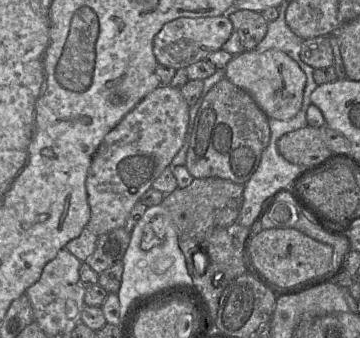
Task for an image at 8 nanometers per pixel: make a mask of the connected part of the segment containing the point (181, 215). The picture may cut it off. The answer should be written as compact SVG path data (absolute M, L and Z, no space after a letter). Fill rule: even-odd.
M217 177L194 178L189 186L164 195L160 205L171 213L179 240L205 239L214 229L222 229L236 221L243 202L243 190L244 184Z

